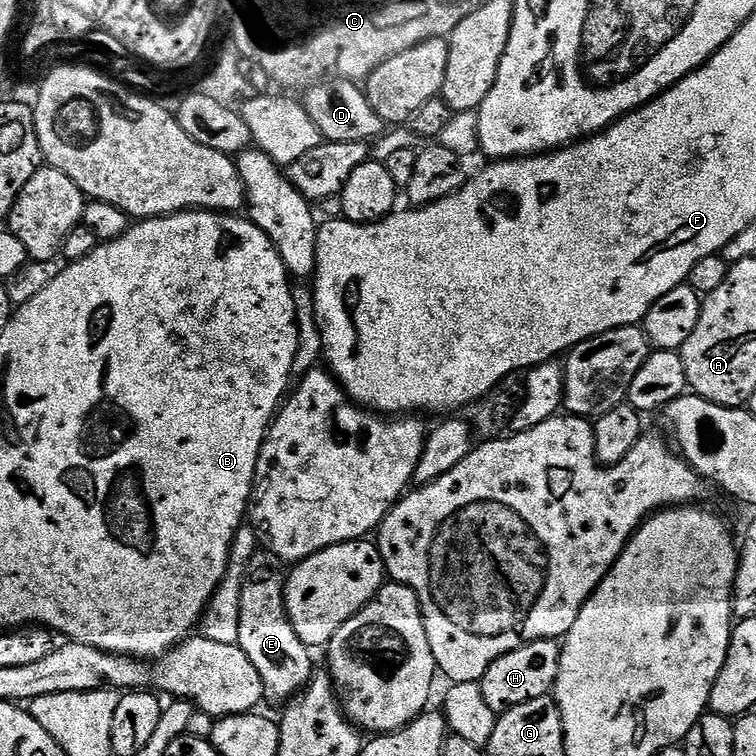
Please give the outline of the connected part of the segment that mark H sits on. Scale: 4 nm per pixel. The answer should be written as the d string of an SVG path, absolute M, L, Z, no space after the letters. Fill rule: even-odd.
M535 640L510 654L502 654L502 658L495 660L478 681L482 698L486 698L490 710L499 714L509 712L514 706L522 706L522 702L547 696L556 687L559 661L560 644L556 640Z

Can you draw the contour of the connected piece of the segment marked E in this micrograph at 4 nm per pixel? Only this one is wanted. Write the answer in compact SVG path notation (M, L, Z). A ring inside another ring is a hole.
M271 554L253 556L244 574L238 610L238 644L246 658L250 658L250 662L254 662L258 669L258 675L262 677L264 695L269 701L291 700L308 685L314 675L313 653L302 642L302 638L294 634L294 626L290 626L284 601L285 583L286 572L281 561Z

